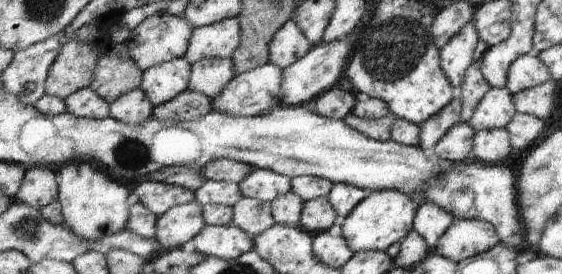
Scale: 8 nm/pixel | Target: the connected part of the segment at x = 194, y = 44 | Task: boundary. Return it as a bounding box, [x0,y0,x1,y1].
[185,17,240,65]

